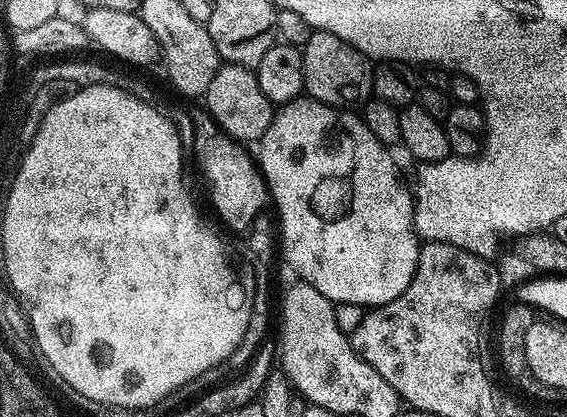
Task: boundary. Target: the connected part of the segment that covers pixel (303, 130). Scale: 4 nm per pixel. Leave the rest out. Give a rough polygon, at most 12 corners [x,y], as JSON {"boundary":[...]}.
{"boundary":[[299,98],[256,161],[280,256],[335,304],[400,298],[415,197],[361,115]]}

